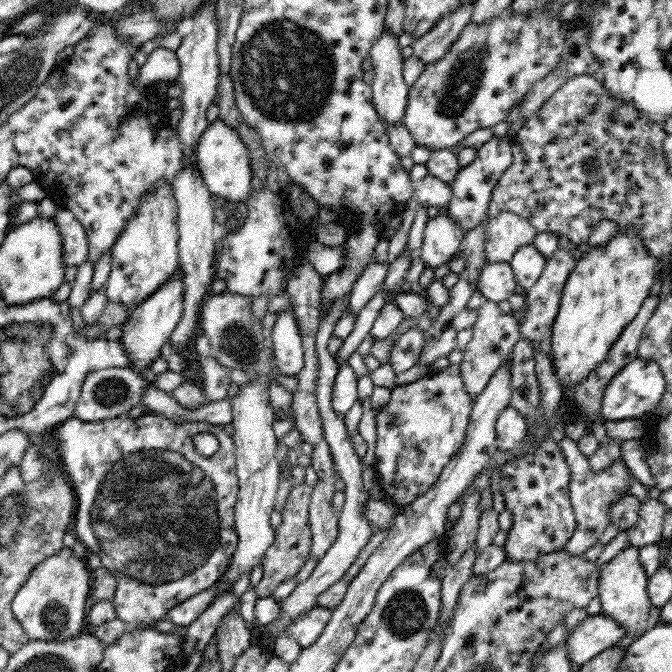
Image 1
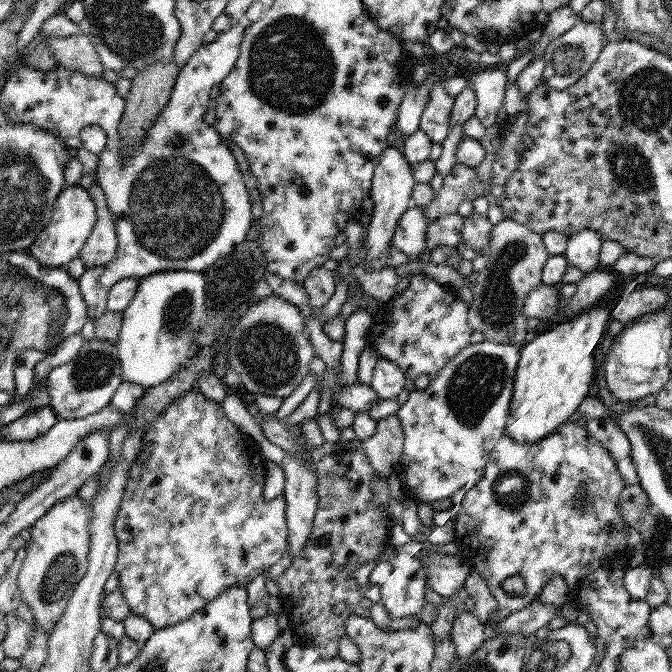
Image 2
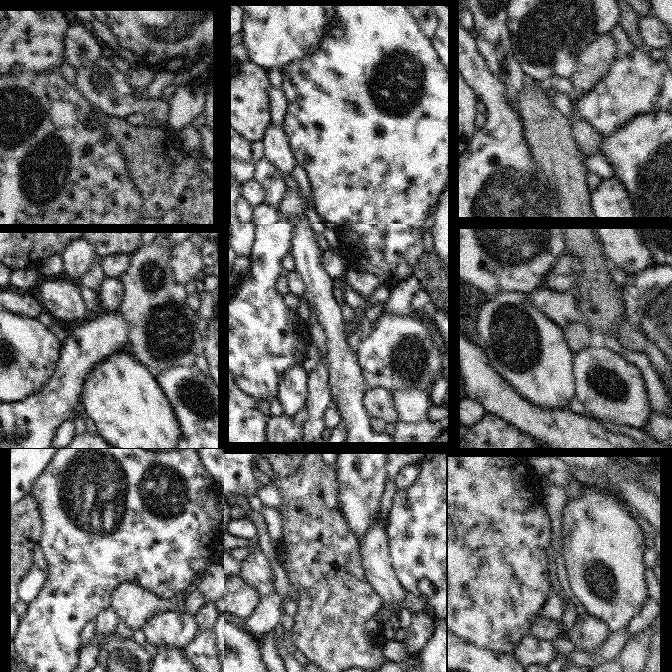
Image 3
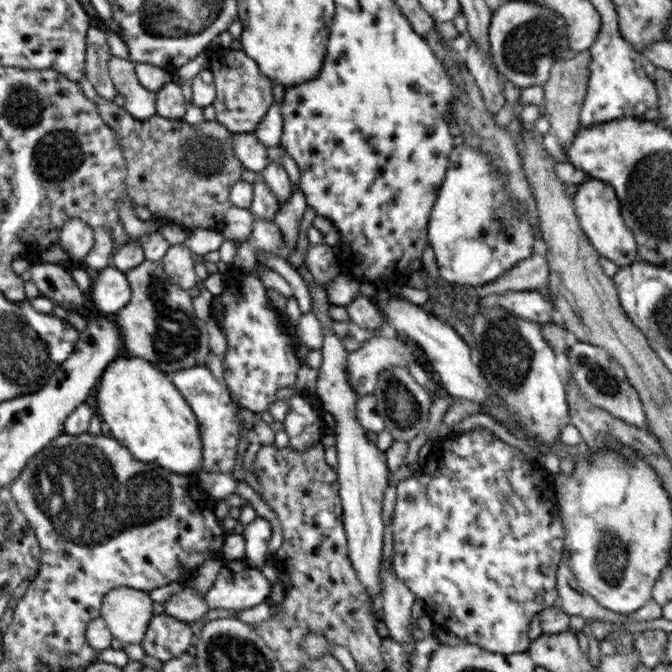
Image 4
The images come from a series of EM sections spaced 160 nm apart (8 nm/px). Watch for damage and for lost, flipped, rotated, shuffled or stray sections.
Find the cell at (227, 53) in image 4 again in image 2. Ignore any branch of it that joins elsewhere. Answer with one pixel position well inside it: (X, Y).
(435, 119)

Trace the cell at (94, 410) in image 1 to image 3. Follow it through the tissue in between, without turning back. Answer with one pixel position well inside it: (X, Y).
(612, 389)

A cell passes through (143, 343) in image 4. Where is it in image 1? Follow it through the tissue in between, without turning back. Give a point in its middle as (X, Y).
(503, 236)

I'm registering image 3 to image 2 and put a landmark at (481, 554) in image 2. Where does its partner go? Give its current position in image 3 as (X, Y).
(195, 547)

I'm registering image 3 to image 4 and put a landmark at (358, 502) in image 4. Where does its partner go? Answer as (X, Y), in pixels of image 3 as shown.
(355, 508)

